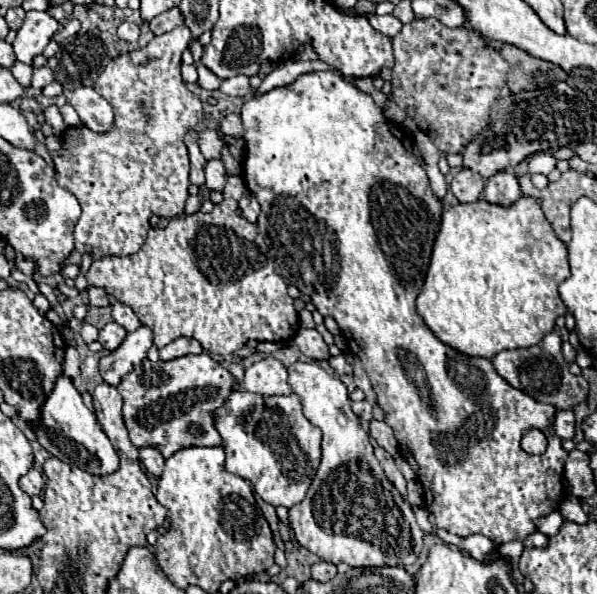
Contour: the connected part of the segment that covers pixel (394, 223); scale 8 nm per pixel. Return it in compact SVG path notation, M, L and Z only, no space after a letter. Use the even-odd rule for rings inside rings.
M314 72L314 74L304 74L296 82L288 86L274 88L262 96L254 96L252 100L244 102L242 106L242 122L244 122L244 140L246 140L246 162L244 162L244 180L250 188L250 192L256 196L260 204L260 216L258 216L258 230L262 232L264 238L270 242L268 256L276 262L276 272L288 280L288 284L294 284L302 294L308 294L316 306L316 310L322 316L332 316L338 326L344 332L344 338L350 346L350 350L362 360L362 366L372 382L372 388L378 396L378 406L384 410L384 420L386 424L394 430L394 436L398 440L400 454L404 460L412 466L416 472L416 480L424 488L424 504L430 514L430 522L436 528L444 528L452 534L458 536L470 536L470 534L484 534L496 544L504 544L510 540L524 540L526 536L534 534L538 528L534 520L554 512L560 508L566 488L564 488L564 460L568 452L562 448L560 436L556 436L552 420L556 408L552 404L538 402L530 398L528 394L512 388L504 378L498 376L494 370L492 362L486 358L470 358L464 354L458 354L444 342L440 342L432 330L424 324L424 320L416 312L416 296L422 290L428 266L430 266L430 254L434 240L438 236L438 228L442 222L442 200L434 196L430 188L430 198L428 198L428 176L424 168L420 166L418 158L412 154L412 142L404 142L402 138L396 136L396 128L384 118L382 110L376 106L370 94L364 94L350 82L346 82L340 74L336 72ZM528 426L540 428L546 438L548 438L548 448L546 454L540 456L528 456L520 448L520 438L528 430Z

